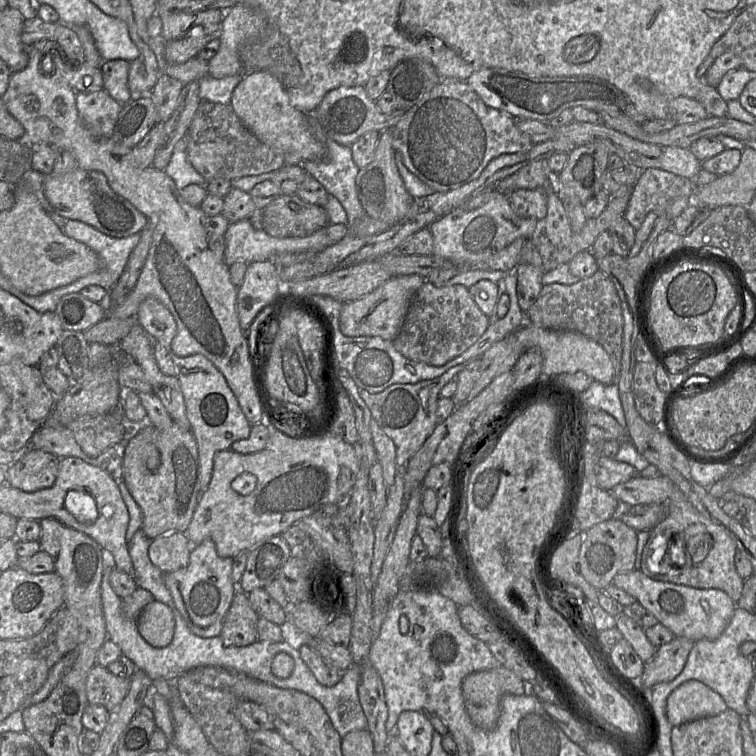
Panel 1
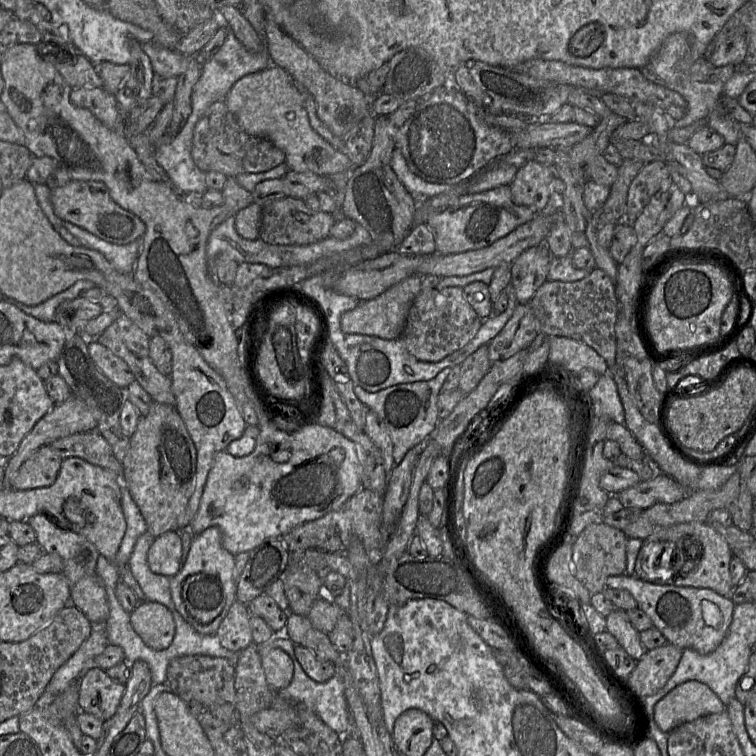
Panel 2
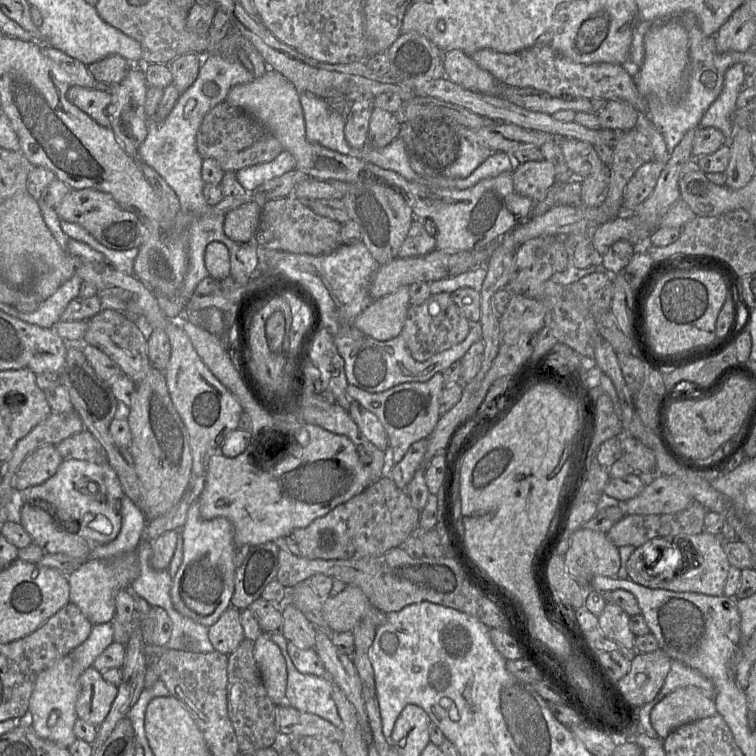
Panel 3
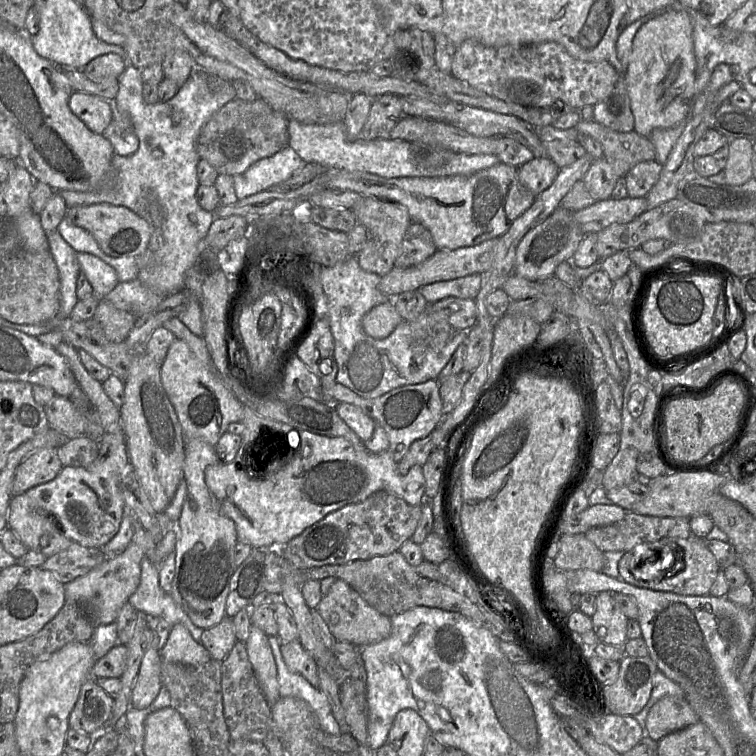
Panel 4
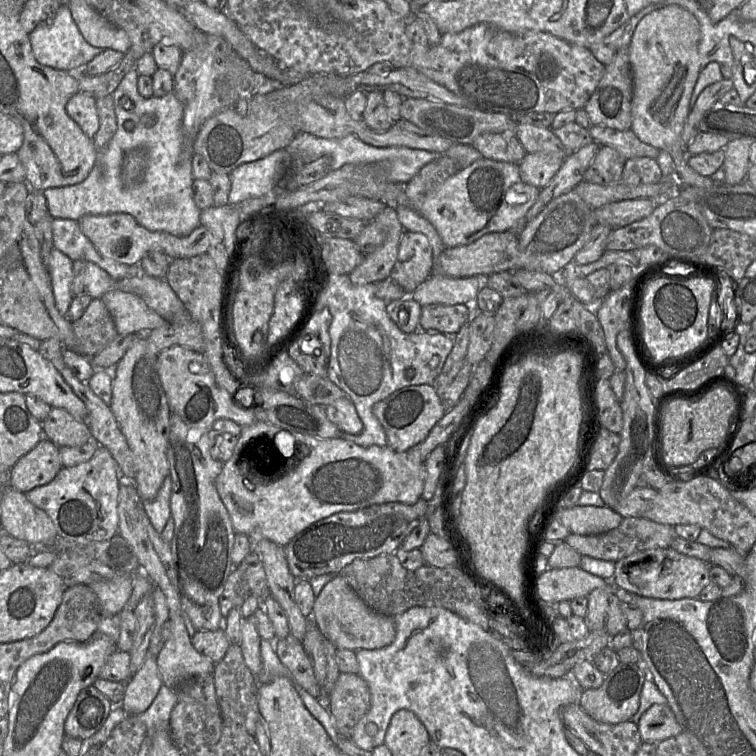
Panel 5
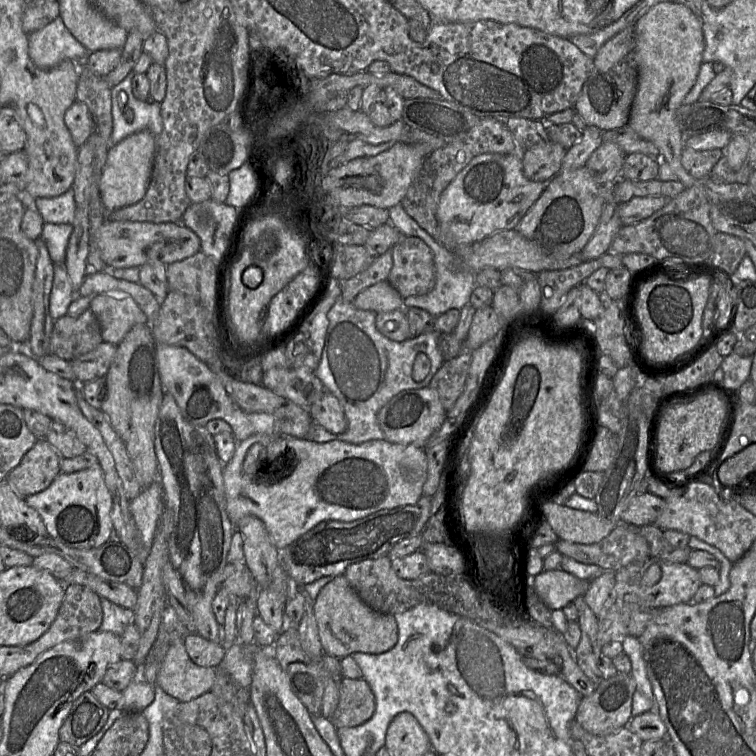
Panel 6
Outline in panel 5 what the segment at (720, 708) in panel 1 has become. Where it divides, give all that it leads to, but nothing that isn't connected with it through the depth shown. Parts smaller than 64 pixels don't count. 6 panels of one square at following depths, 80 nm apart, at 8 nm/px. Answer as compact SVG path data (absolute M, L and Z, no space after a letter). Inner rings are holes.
M667 703L652 705L643 713L637 727L642 740L653 743L682 732L681 726Z

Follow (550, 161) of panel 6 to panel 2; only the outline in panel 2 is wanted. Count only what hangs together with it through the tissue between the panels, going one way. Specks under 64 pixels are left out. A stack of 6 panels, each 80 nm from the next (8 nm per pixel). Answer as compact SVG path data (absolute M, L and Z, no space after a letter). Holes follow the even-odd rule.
M530 161L520 167L510 184L512 201L527 206L535 212L545 212L552 207L550 184L555 177L552 166Z

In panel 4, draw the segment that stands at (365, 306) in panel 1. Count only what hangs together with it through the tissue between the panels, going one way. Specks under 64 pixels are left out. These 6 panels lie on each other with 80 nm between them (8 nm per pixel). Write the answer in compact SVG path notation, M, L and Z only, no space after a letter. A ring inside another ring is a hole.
M393 299L374 306L362 318L365 333L375 339L387 338L403 321L393 305Z

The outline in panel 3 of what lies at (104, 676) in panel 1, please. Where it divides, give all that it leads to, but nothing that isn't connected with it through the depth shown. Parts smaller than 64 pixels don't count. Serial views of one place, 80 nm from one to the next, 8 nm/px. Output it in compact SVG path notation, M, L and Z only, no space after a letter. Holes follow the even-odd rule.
M93 667L79 677L76 701L77 718L98 727L107 717L118 693L118 687L105 681Z

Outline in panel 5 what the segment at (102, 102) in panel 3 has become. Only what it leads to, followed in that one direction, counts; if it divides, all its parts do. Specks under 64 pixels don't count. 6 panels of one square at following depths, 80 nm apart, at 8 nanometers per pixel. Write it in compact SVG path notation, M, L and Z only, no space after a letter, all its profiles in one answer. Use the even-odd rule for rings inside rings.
M78 92L68 100L66 112L88 137L93 138L99 129L96 97Z

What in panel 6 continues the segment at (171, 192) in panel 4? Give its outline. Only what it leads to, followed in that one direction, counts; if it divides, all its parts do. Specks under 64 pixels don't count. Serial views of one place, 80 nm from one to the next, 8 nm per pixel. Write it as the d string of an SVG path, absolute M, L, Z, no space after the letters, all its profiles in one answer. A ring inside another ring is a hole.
M130 71L121 82L111 87L113 130L109 148L139 131L147 130L155 138L162 132L161 103L134 97L132 79L135 74ZM71 188L56 197L37 198L34 200L34 204L45 223L73 223L76 204L74 199L74 193Z

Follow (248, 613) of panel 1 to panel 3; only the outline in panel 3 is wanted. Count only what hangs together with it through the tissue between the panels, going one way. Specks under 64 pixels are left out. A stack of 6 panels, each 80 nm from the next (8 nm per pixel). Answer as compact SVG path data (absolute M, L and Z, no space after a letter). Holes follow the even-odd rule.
M229 606L220 619L208 628L208 638L215 651L230 655L245 639L240 613L238 608Z

